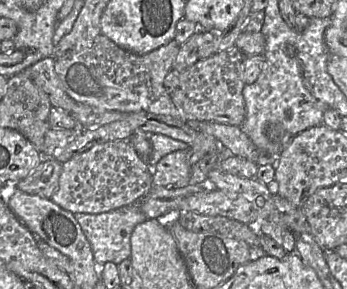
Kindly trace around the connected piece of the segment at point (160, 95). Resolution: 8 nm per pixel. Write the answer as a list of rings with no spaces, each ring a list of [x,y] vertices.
[[[100,34],[70,56],[54,56],[55,71],[64,90],[77,103],[109,111],[146,111],[181,119],[171,94],[164,86],[164,79],[173,70],[179,49],[180,45],[172,40],[147,54],[140,55],[118,46]]]

